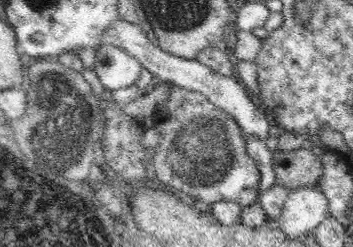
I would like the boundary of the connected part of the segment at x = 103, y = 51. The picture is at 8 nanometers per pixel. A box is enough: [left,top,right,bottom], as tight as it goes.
[94,46,141,91]

